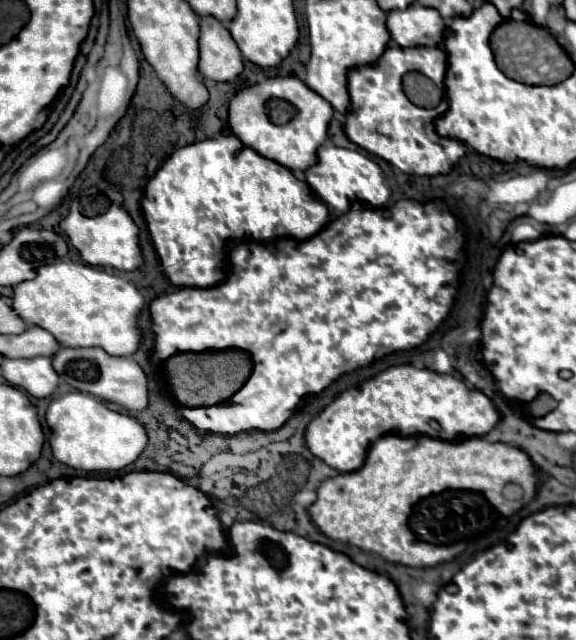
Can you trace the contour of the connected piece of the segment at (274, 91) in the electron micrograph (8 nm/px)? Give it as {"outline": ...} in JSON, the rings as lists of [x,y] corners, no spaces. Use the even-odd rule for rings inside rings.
{"outline":[[[297,77],[265,79],[263,83],[257,83],[253,87],[247,87],[243,91],[239,91],[229,103],[231,131],[239,139],[243,139],[243,145],[253,147],[263,157],[273,159],[273,161],[285,165],[291,171],[305,171],[307,167],[311,167],[311,163],[315,163],[315,151],[327,139],[327,129],[329,129],[329,123],[331,123],[331,115],[333,115],[331,105],[321,95],[311,91]],[[271,97],[273,99],[285,99],[291,105],[295,105],[297,111],[299,111],[295,121],[291,121],[287,125],[273,125],[271,121],[265,123],[265,117],[267,117],[265,115],[265,103]]]}

